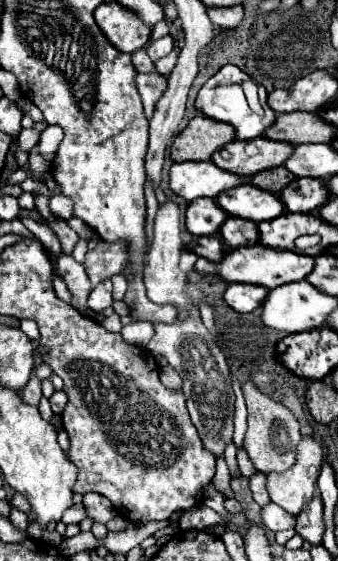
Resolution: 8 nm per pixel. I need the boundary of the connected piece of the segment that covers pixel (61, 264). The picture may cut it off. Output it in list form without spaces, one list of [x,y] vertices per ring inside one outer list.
[[[61,253],[61,255],[57,255],[57,261],[55,261],[55,273],[67,283],[69,291],[75,295],[73,305],[83,313],[93,315],[87,309],[87,295],[91,293],[91,283],[85,273],[85,267],[81,263],[77,263],[71,255]]]

